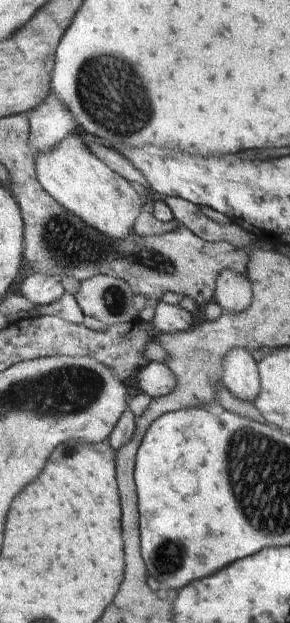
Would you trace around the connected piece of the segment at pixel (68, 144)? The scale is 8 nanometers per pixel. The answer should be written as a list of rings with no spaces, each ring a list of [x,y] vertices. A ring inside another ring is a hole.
[[[81,130],[68,135],[57,147],[47,153],[40,153],[37,157],[37,172],[43,189],[53,196],[64,208],[74,213],[80,220],[92,225],[96,230],[112,237],[117,241],[125,241],[135,228],[141,212],[144,198],[140,194],[141,188],[126,180],[120,173],[112,170],[103,160],[100,160],[89,148],[90,138]]]

